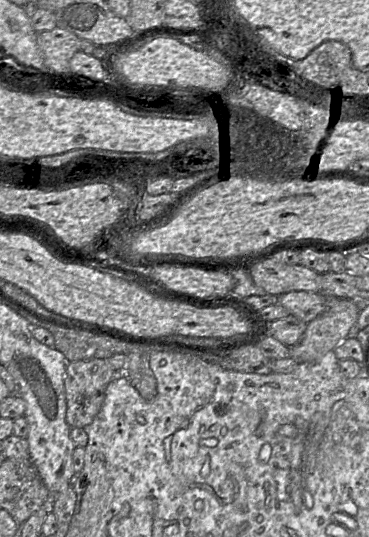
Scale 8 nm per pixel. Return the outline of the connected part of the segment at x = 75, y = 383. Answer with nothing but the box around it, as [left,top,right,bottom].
[66,359,117,428]

